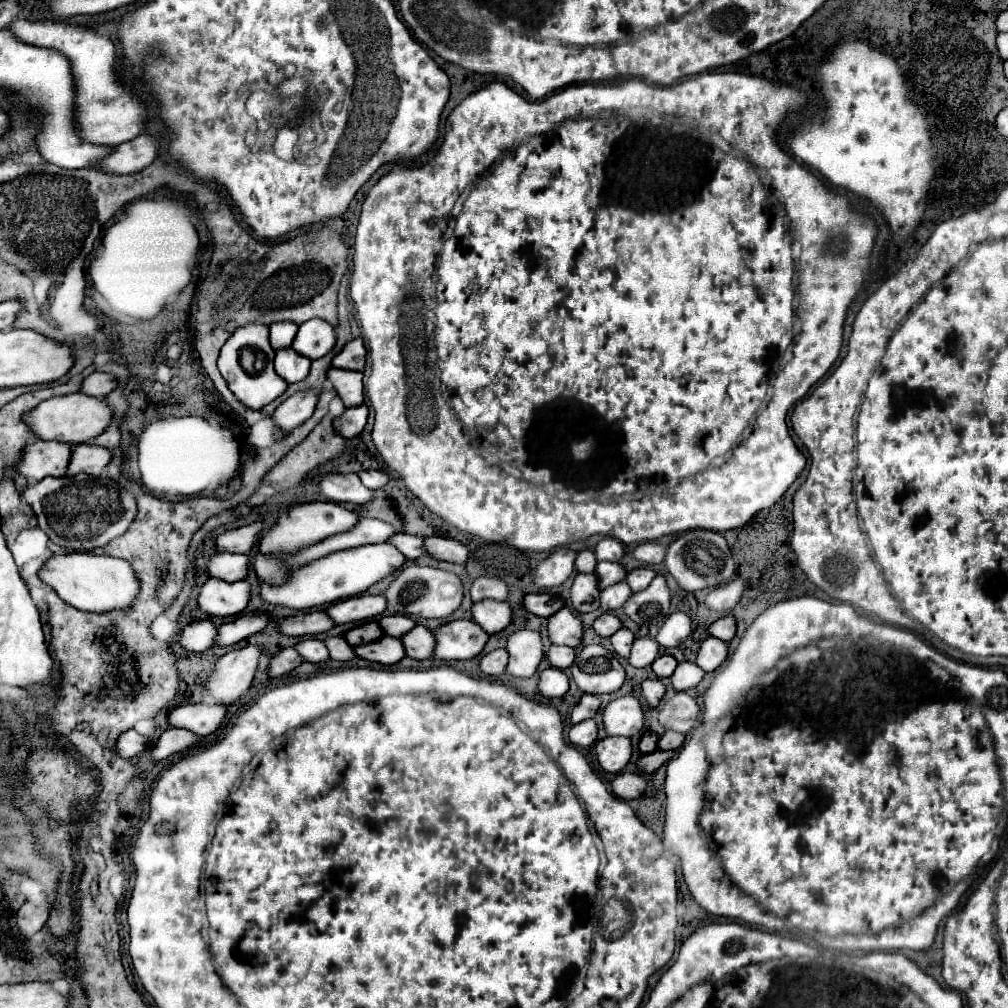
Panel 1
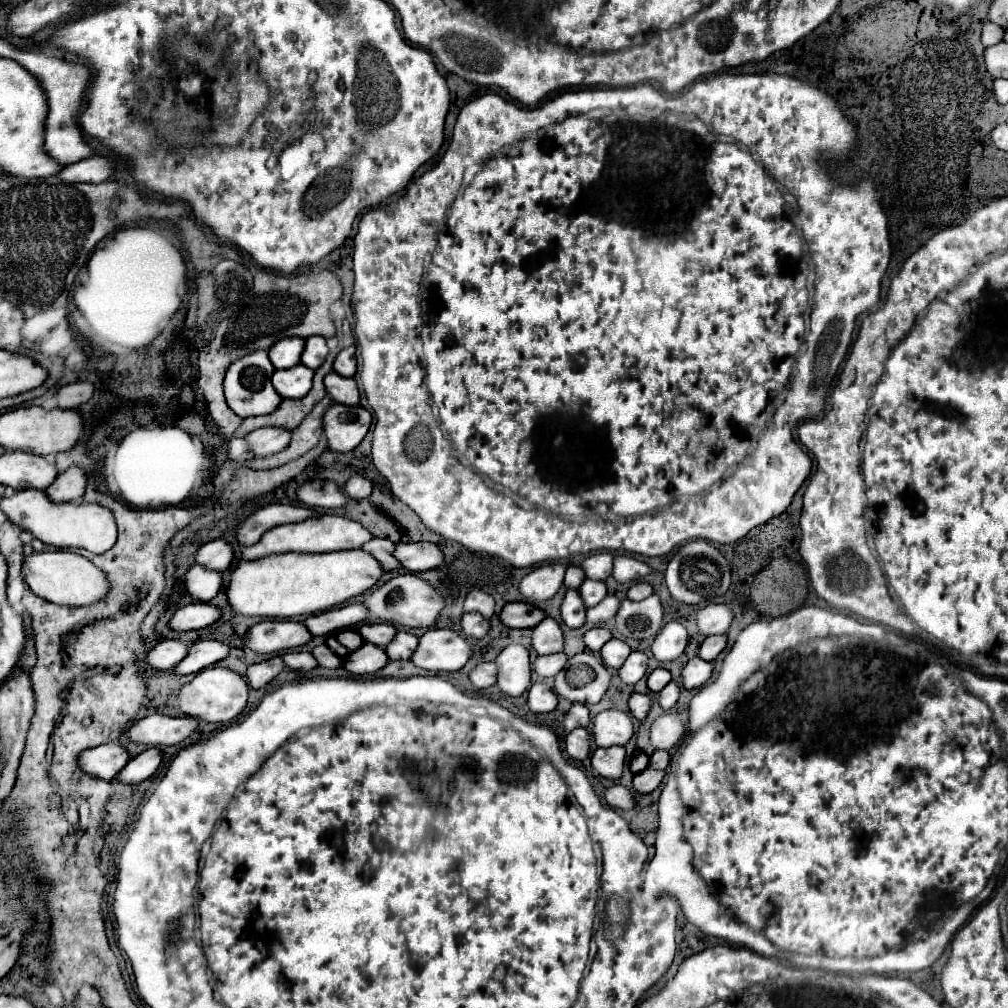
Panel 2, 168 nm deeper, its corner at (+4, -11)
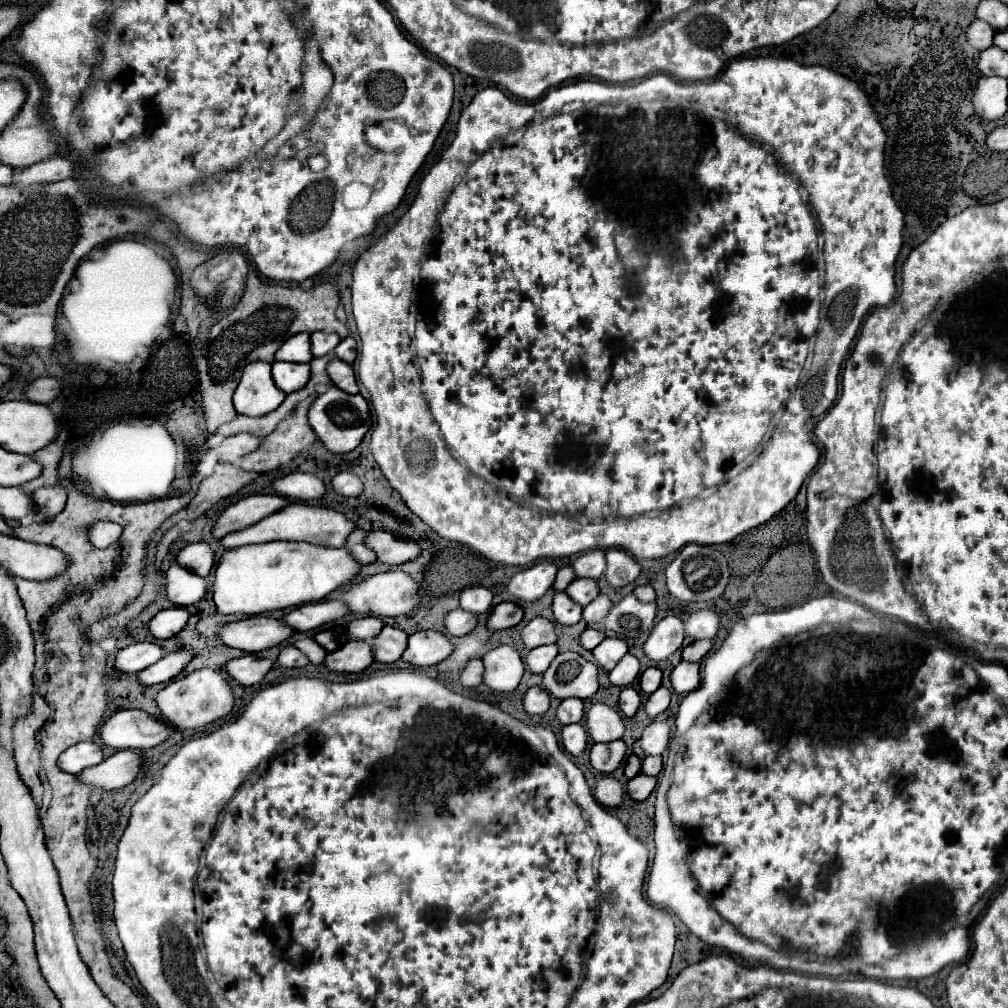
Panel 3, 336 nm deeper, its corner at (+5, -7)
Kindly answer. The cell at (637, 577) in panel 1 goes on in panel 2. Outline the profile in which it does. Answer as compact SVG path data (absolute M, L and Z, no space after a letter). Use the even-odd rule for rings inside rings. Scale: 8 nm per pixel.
M633 583L627 591L627 599L631 601L641 601L641 599L647 599L649 595L653 595L653 589L649 583Z

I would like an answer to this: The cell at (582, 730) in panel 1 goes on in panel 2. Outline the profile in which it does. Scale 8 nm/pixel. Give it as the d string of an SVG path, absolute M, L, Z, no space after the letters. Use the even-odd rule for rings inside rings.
M579 727L579 729L573 729L567 739L565 739L565 751L571 759L575 761L583 761L587 755L589 755L589 733L587 729Z

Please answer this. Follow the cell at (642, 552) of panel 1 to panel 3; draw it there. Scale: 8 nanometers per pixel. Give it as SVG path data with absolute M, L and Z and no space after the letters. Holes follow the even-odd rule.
M608 549L606 561L608 567L604 575L612 587L624 587L640 575L640 565L636 563L636 559L622 549Z

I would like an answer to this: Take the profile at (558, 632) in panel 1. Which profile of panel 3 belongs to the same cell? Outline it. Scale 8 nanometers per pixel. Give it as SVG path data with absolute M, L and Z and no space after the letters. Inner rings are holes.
M534 617L522 631L522 641L528 649L540 647L540 645L548 645L548 643L556 643L556 631L554 631L554 623L544 619L544 617Z

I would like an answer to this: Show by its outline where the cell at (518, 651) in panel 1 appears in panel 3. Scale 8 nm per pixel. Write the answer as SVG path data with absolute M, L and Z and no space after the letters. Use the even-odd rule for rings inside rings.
M500 645L482 657L484 661L484 683L500 693L514 691L524 675L524 663L514 645Z

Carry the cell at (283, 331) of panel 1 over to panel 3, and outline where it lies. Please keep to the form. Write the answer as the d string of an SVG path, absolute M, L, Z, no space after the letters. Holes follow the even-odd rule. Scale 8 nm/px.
M298 333L282 343L276 351L276 361L290 361L290 363L308 363L312 361L310 353L310 335Z

